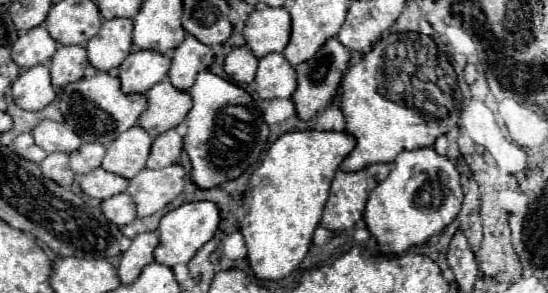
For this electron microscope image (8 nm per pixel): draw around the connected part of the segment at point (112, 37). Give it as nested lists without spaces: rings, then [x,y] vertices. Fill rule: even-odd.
[[[106,19],[96,37],[86,45],[90,65],[98,71],[110,71],[120,67],[120,63],[132,51],[132,19]]]

